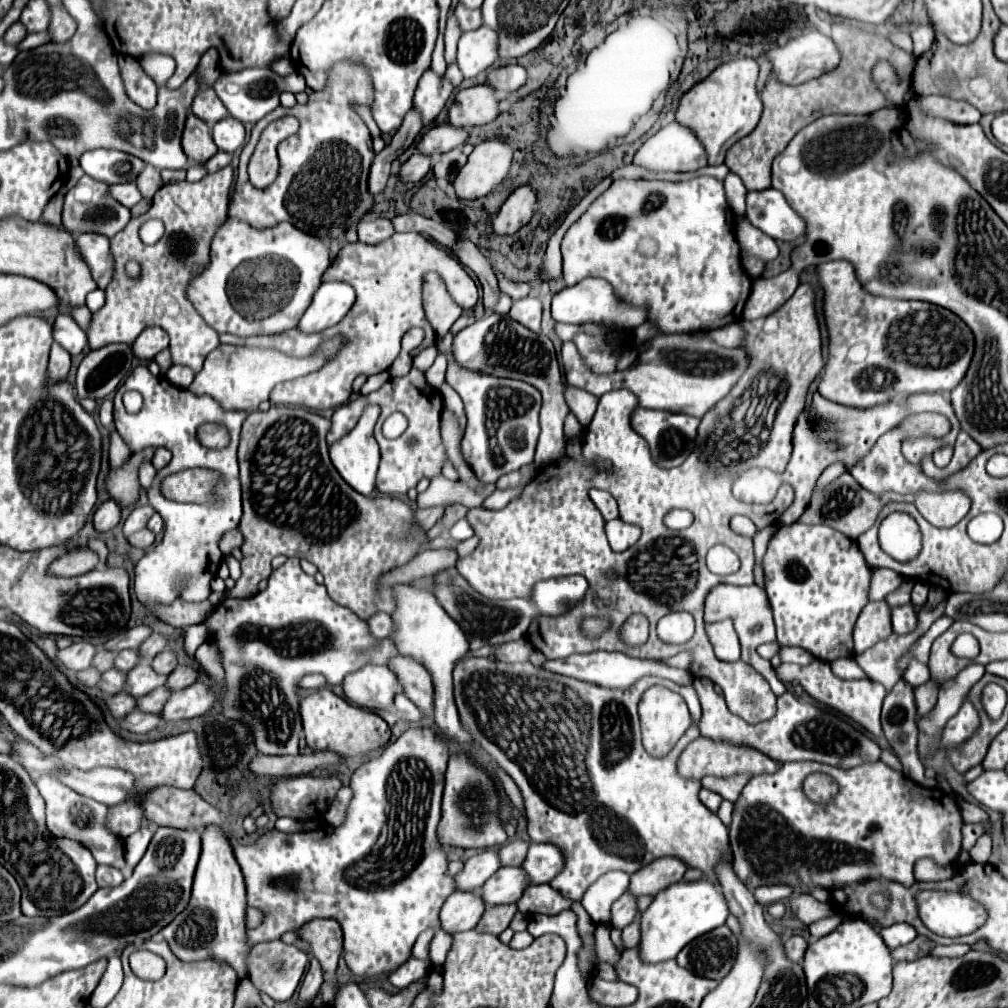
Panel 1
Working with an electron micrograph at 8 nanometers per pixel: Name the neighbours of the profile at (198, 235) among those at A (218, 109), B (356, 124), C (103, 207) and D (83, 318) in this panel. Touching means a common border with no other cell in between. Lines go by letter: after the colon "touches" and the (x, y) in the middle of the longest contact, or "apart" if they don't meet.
A: apart
B: touches (230, 197)
C: touches (121, 229)
D: touches (90, 322)

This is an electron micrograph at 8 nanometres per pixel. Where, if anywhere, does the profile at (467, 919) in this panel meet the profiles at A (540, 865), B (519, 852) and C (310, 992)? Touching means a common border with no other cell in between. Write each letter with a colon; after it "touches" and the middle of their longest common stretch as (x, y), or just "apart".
A: apart
B: apart
C: apart

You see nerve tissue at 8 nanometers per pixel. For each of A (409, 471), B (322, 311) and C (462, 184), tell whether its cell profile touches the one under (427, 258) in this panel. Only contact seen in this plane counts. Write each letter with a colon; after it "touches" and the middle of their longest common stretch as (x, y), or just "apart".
A: touches (345, 402)
B: touches (343, 316)
C: apart

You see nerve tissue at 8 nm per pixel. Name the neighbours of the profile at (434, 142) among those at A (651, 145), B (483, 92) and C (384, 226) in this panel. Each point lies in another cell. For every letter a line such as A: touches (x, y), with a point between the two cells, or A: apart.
A: apart
B: touches (459, 126)
C: apart

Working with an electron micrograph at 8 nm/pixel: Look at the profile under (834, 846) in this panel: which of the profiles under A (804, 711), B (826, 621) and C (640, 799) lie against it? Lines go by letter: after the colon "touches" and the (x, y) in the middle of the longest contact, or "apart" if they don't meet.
A: touches (829, 764)
B: apart
C: touches (728, 841)

